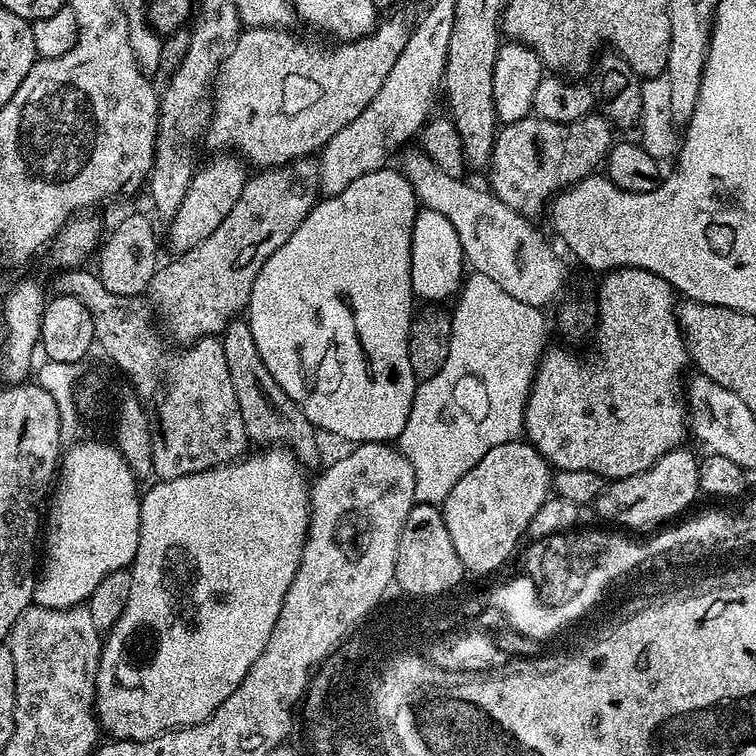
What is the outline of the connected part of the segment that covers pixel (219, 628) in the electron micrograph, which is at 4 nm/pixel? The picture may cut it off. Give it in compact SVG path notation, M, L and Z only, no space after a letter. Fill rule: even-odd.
M268 446L261 452L264 452L261 456L249 455L247 458L241 458L231 464L224 464L220 468L211 468L205 472L190 474L189 476L174 478L173 480L161 480L153 483L154 486L148 493L145 491L143 495L141 495L138 550L130 565L130 571L132 573L130 598L126 602L126 610L122 610L118 622L114 622L114 626L109 628L103 637L100 650L100 665L98 666L98 674L96 675L96 706L94 711L97 720L100 722L101 729L103 729L107 735L109 732L109 737L111 737L112 740L149 740L155 736L161 736L164 732L171 732L174 728L189 728L192 724L200 724L203 720L209 720L218 710L218 706L222 706L222 702L226 702L226 698L230 698L230 694L234 694L234 690L242 682L242 678L246 678L246 674L250 670L250 666L254 666L258 654L262 654L262 650L266 650L266 642L270 642L272 623L278 618L281 601L284 601L286 598L286 590L290 590L290 582L294 582L294 574L298 574L300 555L302 554L304 543L308 537L308 493L310 491L310 480L309 477L304 477L304 475L306 475L304 465L301 464L295 454L288 451L287 448L283 446Z

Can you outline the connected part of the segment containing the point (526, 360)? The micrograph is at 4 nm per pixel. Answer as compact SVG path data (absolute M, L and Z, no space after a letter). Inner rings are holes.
M469 275L455 297L455 304L456 309L450 312L452 333L446 358L429 380L417 383L410 418L398 441L398 451L414 468L416 499L421 504L443 505L458 478L462 478L466 470L474 470L474 466L478 466L494 446L521 439L524 407L532 389L532 379L549 343L548 328L544 325L545 313L518 302L518 298L510 298L510 294L506 294L498 282L490 282L490 278Z

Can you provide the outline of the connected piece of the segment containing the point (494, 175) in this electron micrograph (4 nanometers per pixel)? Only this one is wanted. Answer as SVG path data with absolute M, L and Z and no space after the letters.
M534 114L522 118L518 122L510 122L503 125L496 133L496 141L492 147L492 158L488 180L490 190L506 206L515 208L524 217L536 218L540 211L545 211L546 205L557 194L585 180L587 176L593 175L601 167L602 161L607 157L609 149L614 143L614 129L608 123L608 119L599 114L589 114L578 118L574 122L559 124L549 120L540 120Z

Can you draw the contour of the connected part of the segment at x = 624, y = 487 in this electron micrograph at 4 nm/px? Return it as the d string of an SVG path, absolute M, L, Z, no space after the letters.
M681 446L672 452L667 452L654 466L634 474L630 478L613 480L601 491L594 501L594 509L604 520L609 520L609 525L621 524L621 529L626 528L652 528L659 529L669 522L675 521L679 512L684 512L700 491L700 460L692 452L687 452L687 447Z

